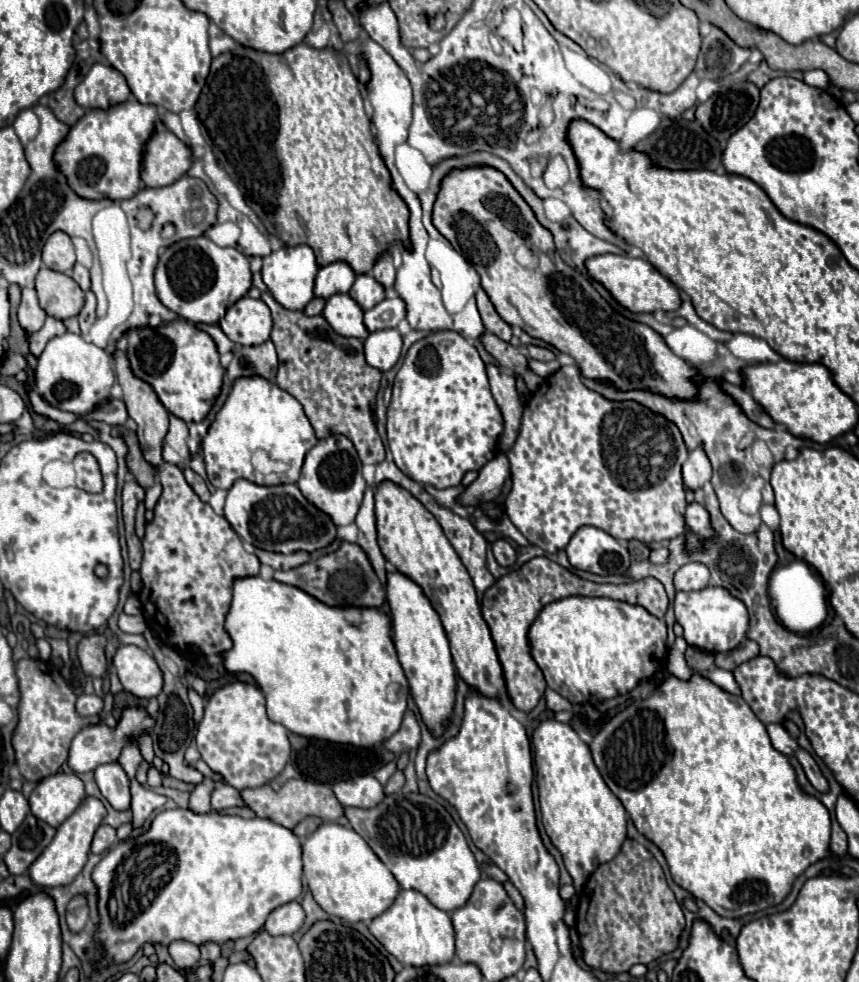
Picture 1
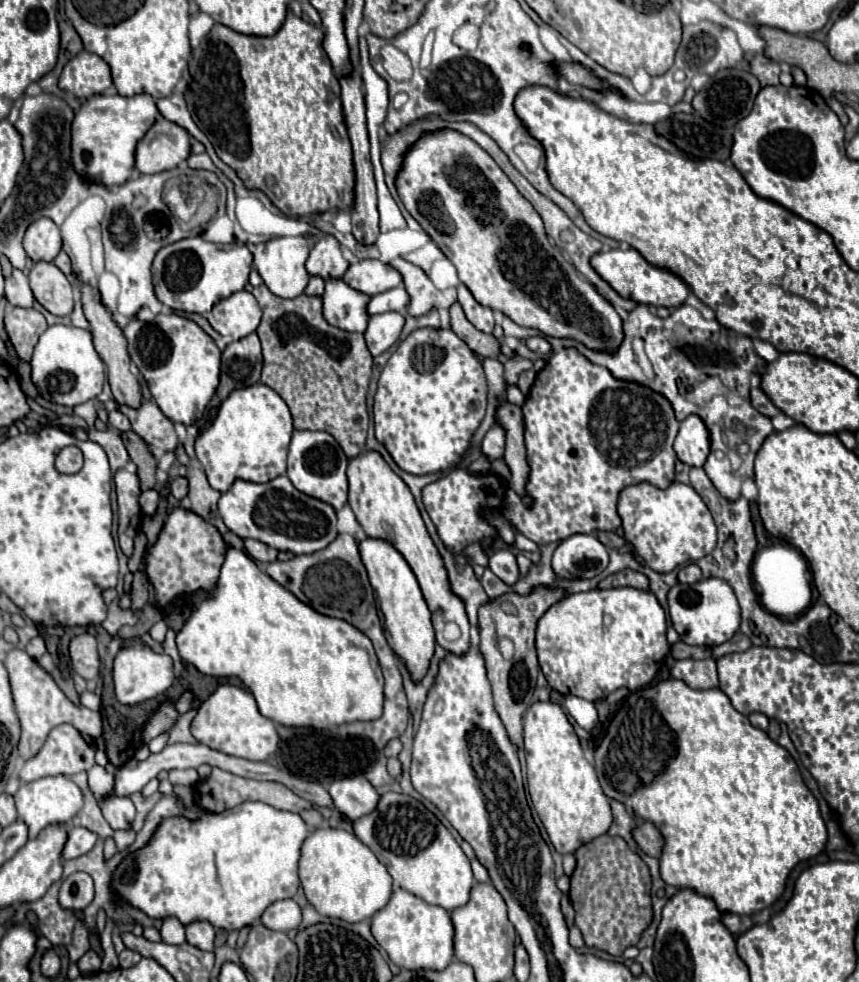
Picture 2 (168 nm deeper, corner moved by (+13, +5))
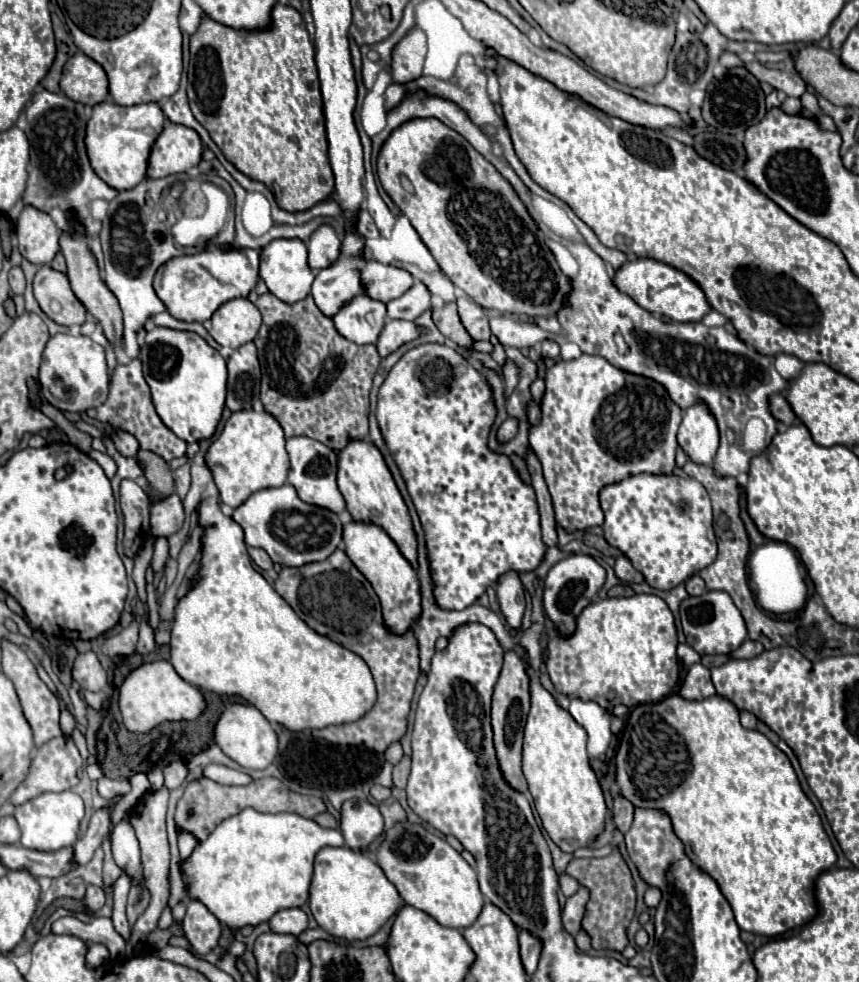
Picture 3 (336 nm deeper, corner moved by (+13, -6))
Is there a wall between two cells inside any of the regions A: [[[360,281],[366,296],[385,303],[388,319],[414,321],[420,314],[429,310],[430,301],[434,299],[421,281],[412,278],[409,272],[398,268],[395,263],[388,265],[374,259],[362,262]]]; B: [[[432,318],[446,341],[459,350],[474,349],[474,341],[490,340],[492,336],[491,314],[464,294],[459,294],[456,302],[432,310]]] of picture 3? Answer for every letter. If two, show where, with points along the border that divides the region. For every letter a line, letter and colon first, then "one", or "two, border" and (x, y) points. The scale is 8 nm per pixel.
A: two, border (414, 279), (412, 284), (403, 293), (385, 304)
B: two, border (456, 302), (455, 305), (460, 321), (473, 341)

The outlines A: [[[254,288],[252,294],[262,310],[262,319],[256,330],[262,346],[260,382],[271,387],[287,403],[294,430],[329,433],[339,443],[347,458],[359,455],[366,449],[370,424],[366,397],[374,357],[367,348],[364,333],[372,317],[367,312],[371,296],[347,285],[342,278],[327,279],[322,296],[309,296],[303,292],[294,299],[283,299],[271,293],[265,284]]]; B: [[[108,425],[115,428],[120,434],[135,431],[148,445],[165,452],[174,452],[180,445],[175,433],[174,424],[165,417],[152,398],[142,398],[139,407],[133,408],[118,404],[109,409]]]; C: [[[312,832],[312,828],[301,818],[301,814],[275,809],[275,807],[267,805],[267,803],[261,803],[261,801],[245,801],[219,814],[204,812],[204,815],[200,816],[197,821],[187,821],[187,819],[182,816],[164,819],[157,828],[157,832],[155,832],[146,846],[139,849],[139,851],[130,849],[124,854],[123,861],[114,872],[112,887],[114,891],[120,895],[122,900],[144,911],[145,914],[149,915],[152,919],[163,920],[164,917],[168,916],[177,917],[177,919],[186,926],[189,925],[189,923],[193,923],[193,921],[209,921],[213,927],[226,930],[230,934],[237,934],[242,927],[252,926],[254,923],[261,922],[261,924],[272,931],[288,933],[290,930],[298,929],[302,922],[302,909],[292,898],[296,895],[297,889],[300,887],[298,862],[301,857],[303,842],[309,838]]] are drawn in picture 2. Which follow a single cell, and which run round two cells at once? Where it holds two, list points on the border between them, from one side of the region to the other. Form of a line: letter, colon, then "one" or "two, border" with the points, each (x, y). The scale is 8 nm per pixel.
A: two, border (322, 296), (322, 315), (330, 324), (344, 330), (357, 331), (363, 334)
B: two, border (115, 406), (128, 419), (132, 429)
C: two, border (291, 898), (275, 900), (260, 915), (260, 921)

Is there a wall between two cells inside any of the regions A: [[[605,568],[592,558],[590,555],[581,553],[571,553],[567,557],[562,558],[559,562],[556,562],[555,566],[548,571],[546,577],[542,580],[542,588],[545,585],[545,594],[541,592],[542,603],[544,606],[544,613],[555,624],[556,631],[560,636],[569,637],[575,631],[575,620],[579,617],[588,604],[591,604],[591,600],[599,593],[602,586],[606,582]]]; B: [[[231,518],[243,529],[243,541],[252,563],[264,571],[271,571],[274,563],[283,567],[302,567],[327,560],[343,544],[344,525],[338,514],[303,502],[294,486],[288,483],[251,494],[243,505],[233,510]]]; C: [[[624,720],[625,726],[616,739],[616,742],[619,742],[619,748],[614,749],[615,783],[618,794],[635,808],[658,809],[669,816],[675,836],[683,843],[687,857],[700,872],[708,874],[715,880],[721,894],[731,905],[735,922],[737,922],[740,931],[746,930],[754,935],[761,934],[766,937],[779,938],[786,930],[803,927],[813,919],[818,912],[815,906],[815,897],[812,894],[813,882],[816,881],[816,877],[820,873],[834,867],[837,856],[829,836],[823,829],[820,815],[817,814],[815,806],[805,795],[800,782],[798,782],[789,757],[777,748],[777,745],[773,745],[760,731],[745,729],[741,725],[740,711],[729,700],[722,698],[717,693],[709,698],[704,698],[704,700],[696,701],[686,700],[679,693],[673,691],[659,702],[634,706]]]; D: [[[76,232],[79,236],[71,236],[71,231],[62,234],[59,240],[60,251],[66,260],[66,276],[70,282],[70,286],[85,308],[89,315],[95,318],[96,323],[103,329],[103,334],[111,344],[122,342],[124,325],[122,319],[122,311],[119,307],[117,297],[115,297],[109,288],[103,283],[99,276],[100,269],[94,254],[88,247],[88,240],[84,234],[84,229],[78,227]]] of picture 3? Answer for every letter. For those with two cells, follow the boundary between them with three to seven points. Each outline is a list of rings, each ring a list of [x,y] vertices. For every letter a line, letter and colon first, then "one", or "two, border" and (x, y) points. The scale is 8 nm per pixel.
A: one
B: two, border (247, 548), (249, 546), (260, 547), (273, 563)
C: one
D: one

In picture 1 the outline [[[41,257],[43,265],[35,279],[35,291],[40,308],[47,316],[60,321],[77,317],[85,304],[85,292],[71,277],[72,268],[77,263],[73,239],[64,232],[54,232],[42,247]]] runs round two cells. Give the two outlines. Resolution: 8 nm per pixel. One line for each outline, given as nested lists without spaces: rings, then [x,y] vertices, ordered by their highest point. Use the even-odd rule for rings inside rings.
[[[54,232],[42,247],[41,257],[45,267],[71,275],[72,268],[77,263],[73,239],[64,232]]]
[[[42,265],[35,279],[40,308],[60,321],[77,317],[85,304],[85,292],[71,275],[55,272]]]

